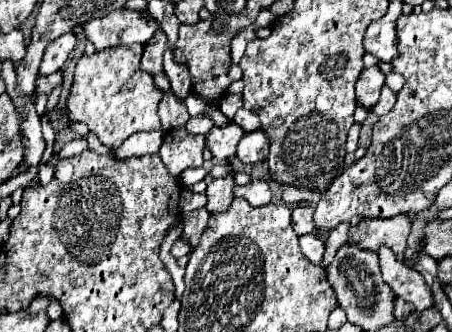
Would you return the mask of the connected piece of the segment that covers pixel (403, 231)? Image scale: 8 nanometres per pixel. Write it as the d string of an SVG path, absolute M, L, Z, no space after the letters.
M398 215L390 219L362 219L356 227L350 229L348 243L370 251L376 251L380 245L386 245L398 255L398 259L402 259L410 227L412 219L408 215Z

